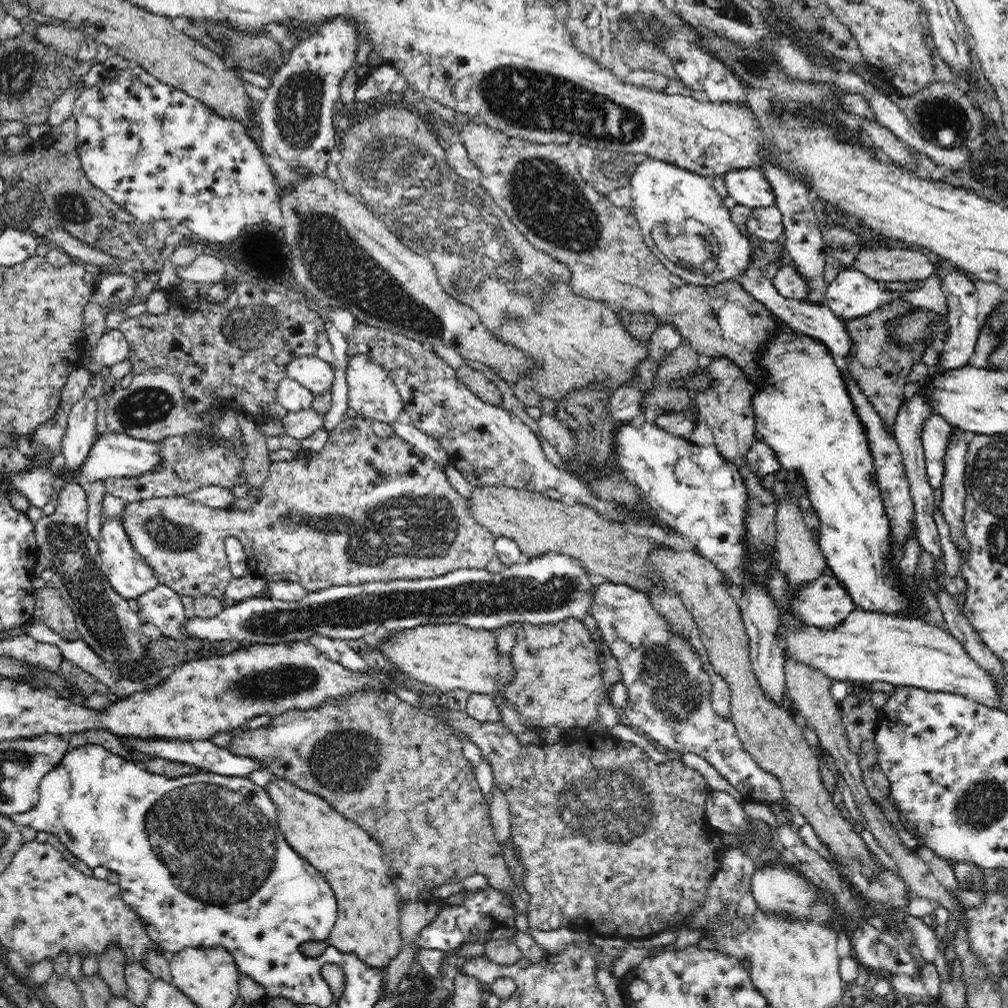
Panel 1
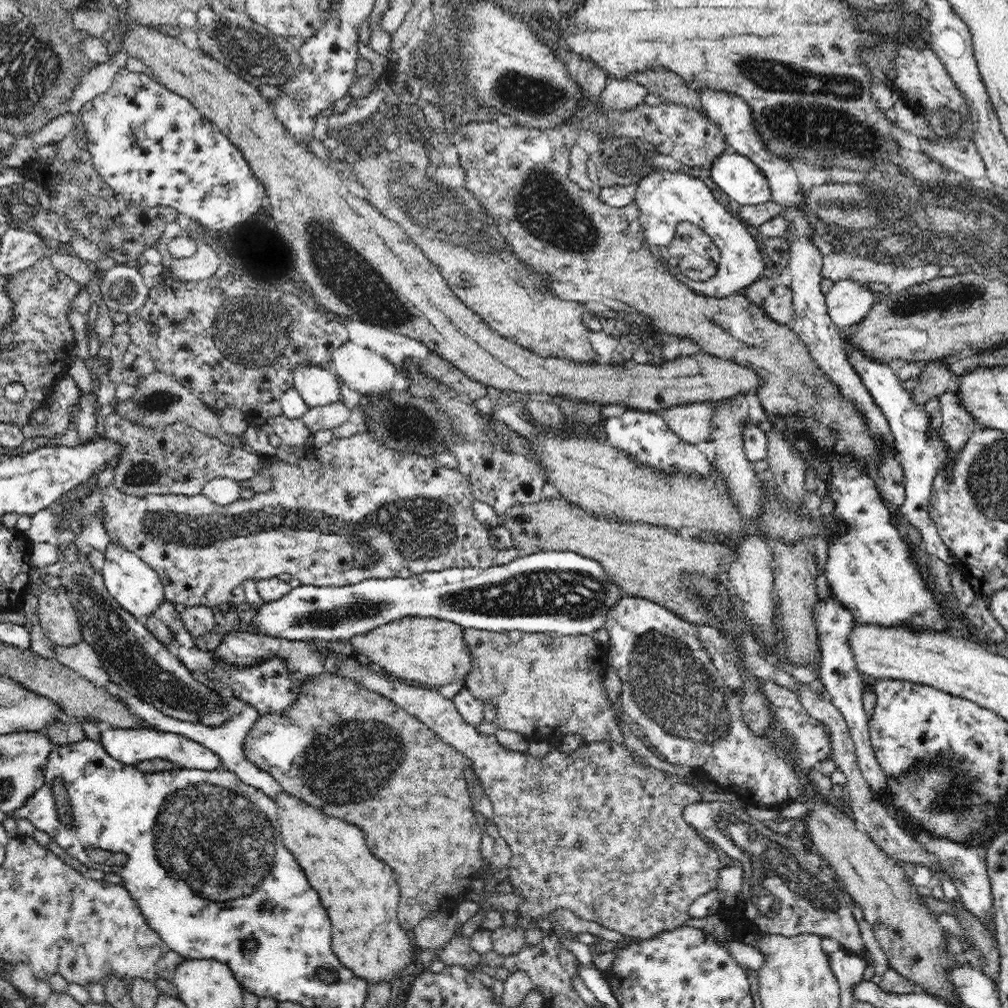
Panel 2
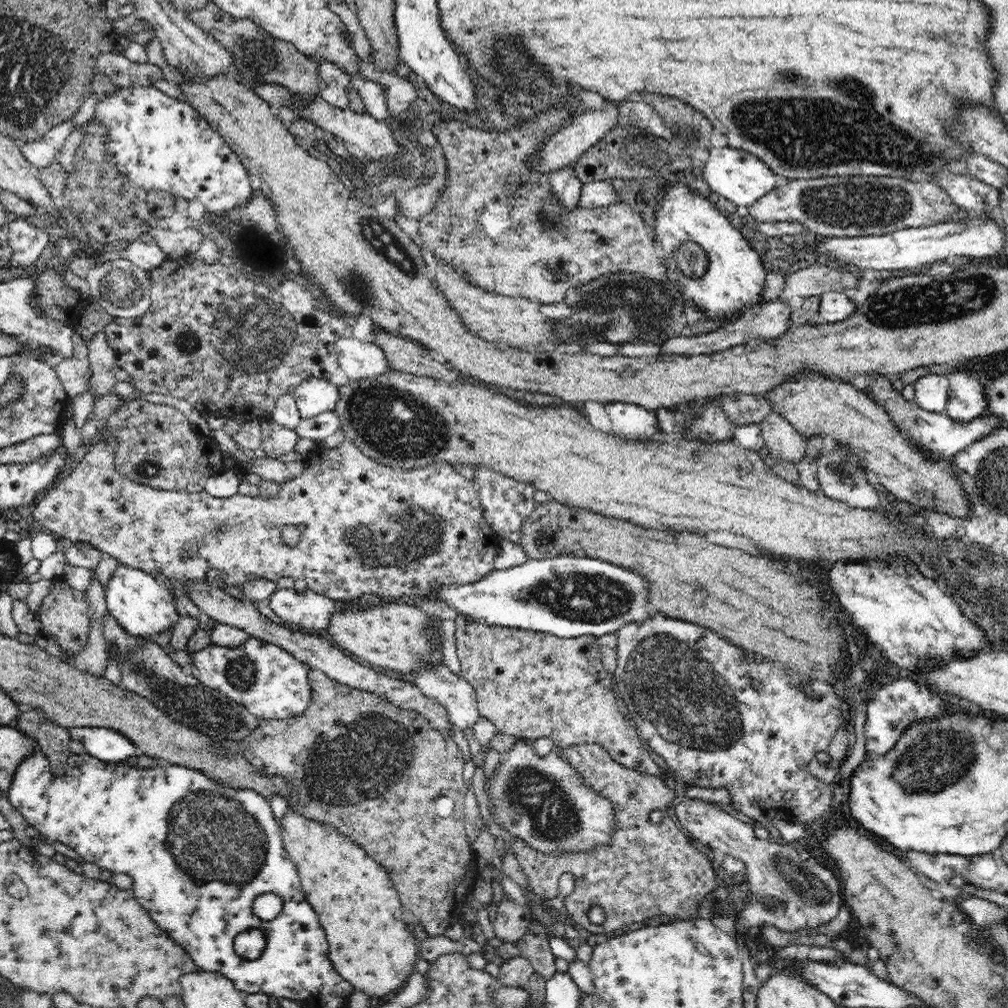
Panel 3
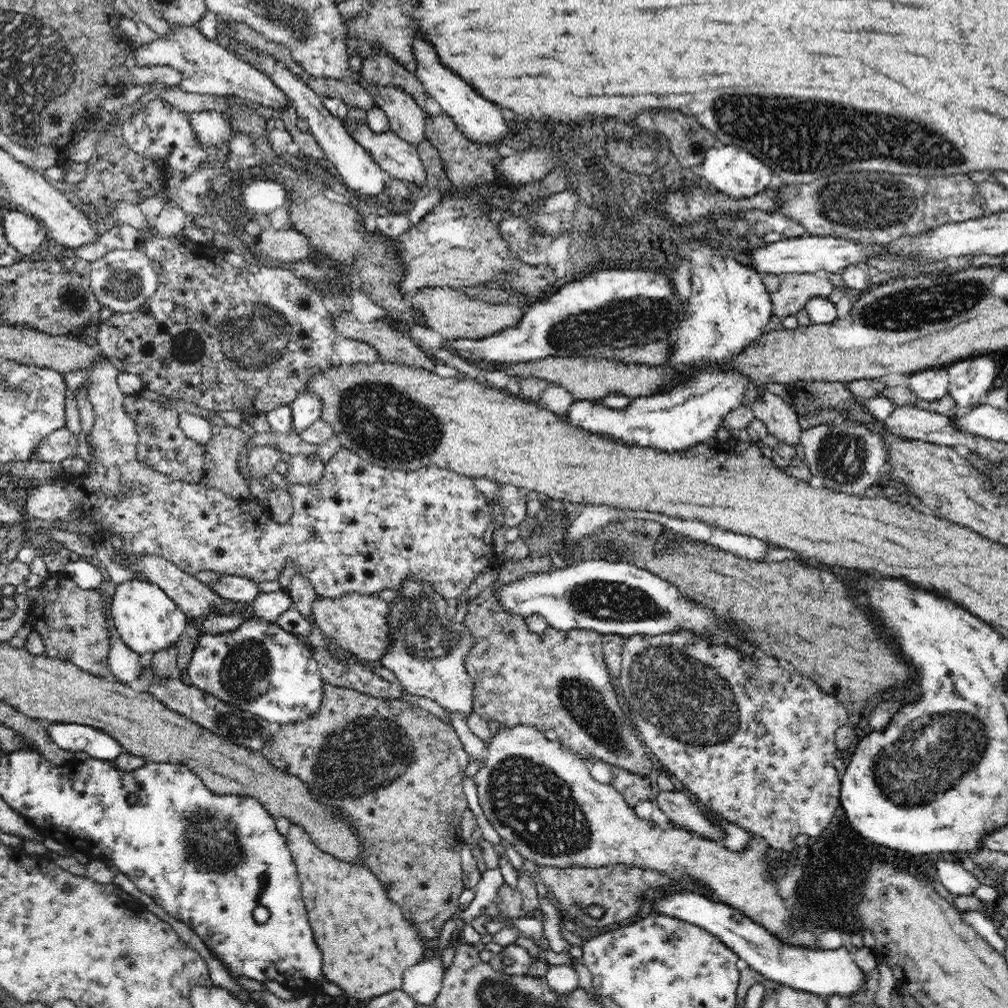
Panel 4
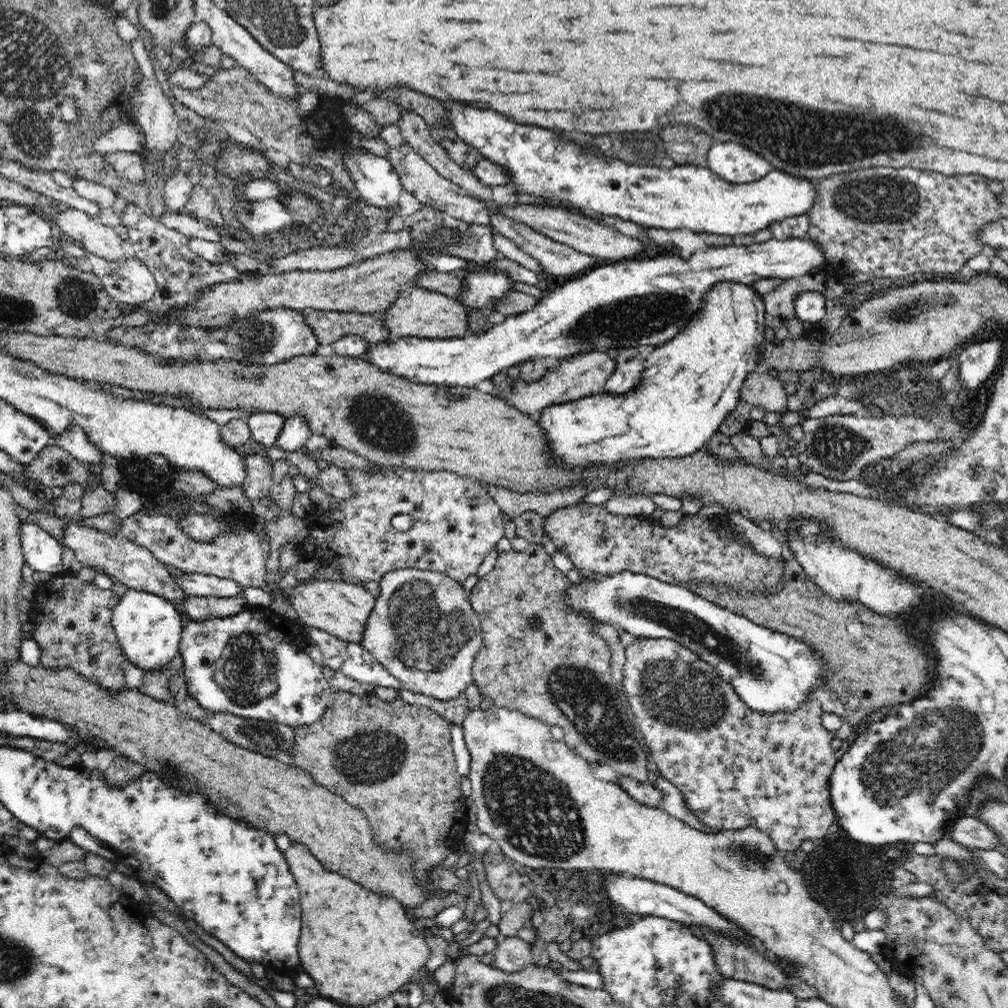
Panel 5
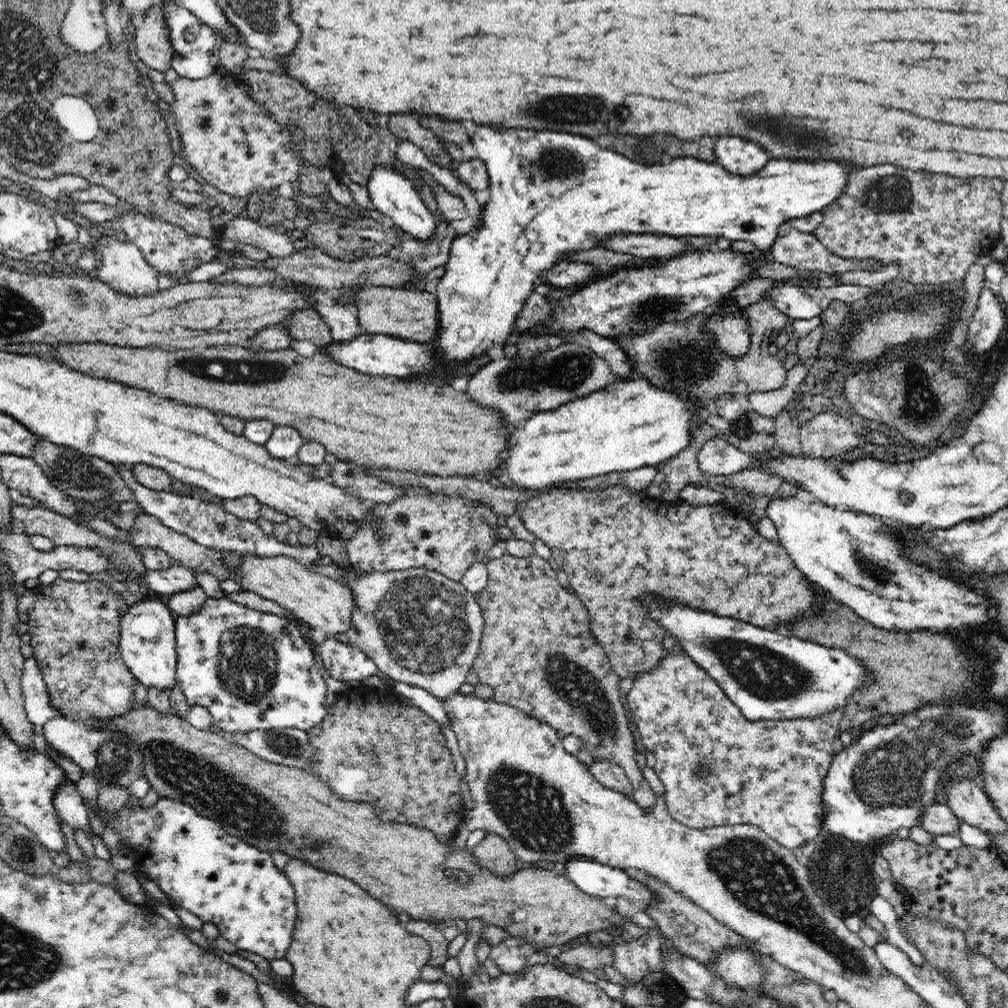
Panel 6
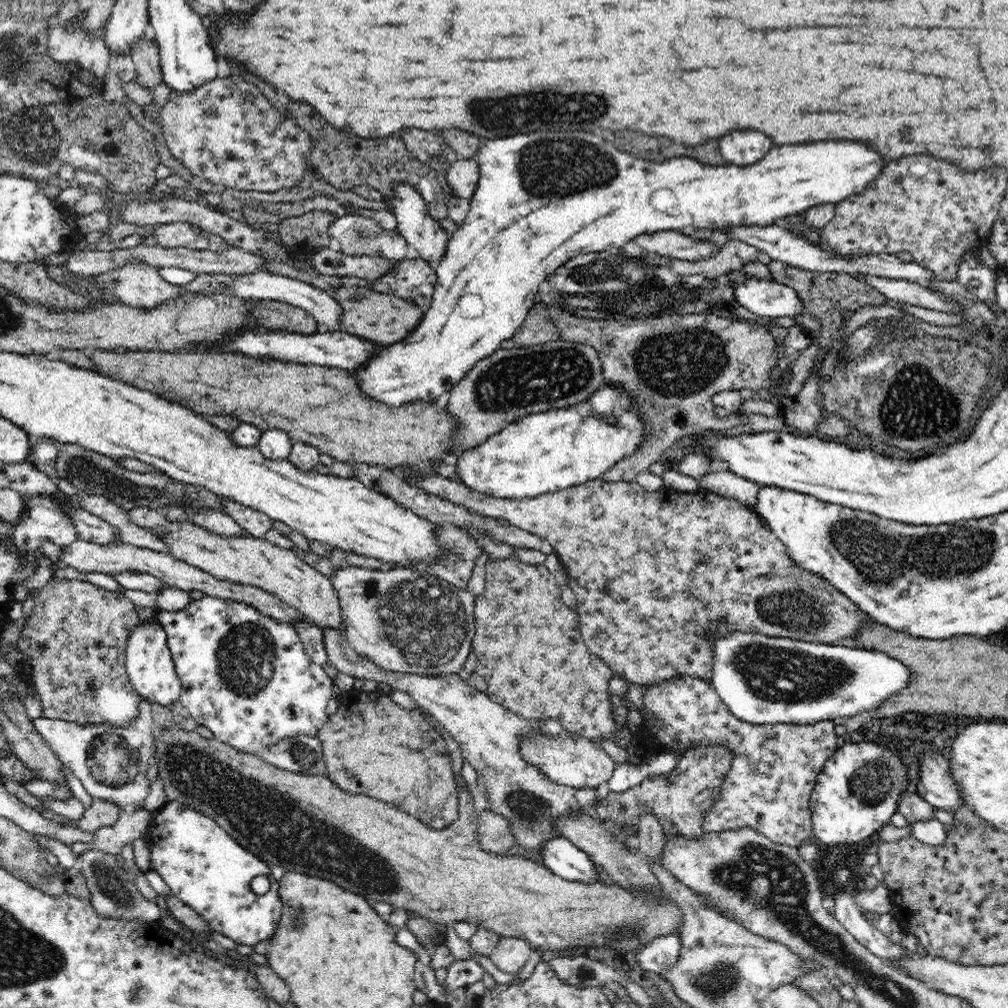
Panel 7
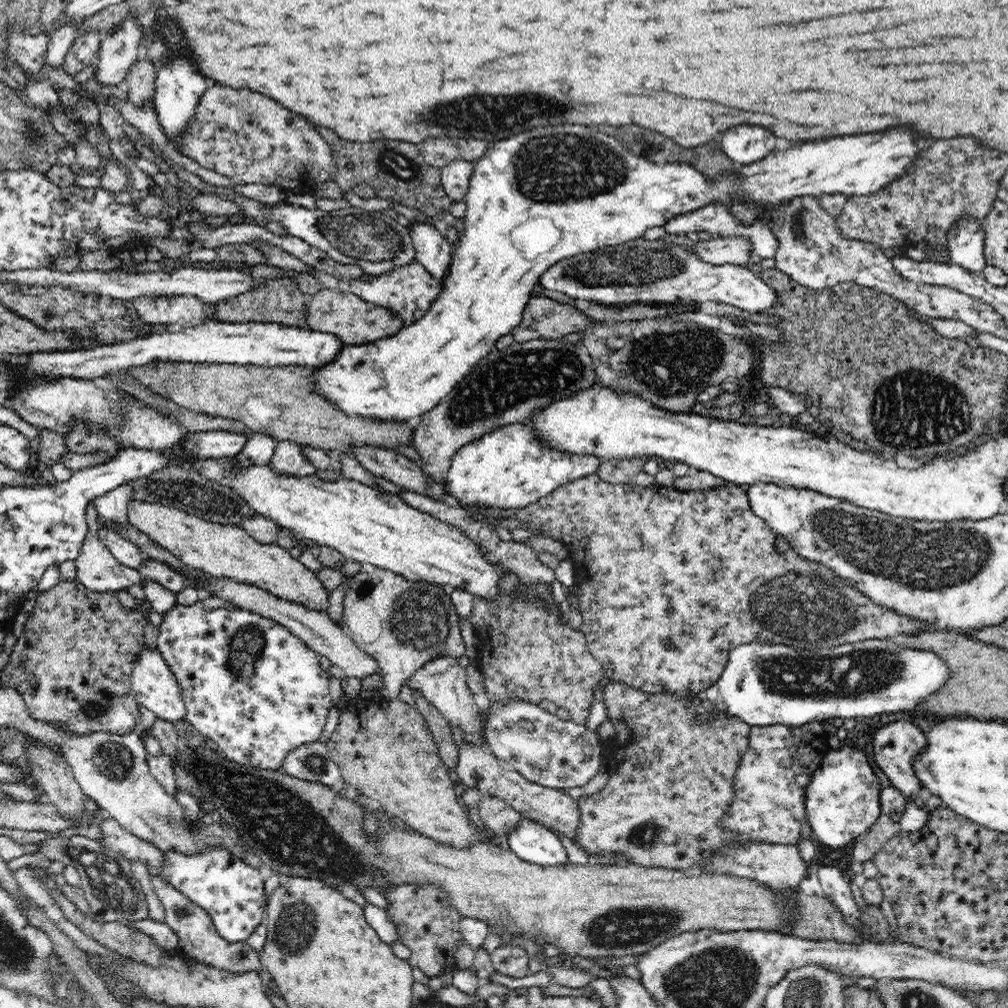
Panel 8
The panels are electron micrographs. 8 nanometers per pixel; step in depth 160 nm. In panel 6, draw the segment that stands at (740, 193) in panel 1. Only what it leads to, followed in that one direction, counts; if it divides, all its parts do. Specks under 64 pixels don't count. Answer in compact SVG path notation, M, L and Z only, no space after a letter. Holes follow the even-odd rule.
M718 138L716 140L716 158L729 173L740 176L751 176L759 172L770 161L770 156L760 150L754 142L744 142L740 138Z

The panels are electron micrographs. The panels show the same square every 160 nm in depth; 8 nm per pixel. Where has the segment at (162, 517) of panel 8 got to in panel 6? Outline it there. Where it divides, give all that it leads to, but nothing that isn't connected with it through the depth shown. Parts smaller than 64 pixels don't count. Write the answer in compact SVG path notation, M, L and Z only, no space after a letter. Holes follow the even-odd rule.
M254 553L244 554L244 562L242 562L242 568L240 568L240 574L236 576L235 581L240 583L243 590L248 592L255 592L259 594L263 599L274 601L278 603L284 609L292 612L296 619L309 624L311 627L320 627L327 632L327 634L338 634L341 632L347 632L352 626L352 614L359 608L359 600L354 595L354 591L350 586L346 586L333 578L318 574L312 568L295 558L290 558L286 555L276 555L260 557Z

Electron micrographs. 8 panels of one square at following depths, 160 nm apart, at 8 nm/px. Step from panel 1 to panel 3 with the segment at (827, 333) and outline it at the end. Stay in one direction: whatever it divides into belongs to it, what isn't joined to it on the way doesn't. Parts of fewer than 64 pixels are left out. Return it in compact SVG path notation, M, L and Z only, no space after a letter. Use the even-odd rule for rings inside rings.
M864 374L867 381L865 390L872 399L876 399L876 404L880 405L894 421L894 425L908 437L910 443L918 445L925 456L933 460L944 460L951 462L958 451L961 451L982 435L989 434L990 431L996 430L997 427L1003 426L1000 420L987 412L969 420L968 422L958 422L950 420L945 413L933 413L920 408L915 401L906 401L903 392L896 392L893 386L893 377L886 374Z

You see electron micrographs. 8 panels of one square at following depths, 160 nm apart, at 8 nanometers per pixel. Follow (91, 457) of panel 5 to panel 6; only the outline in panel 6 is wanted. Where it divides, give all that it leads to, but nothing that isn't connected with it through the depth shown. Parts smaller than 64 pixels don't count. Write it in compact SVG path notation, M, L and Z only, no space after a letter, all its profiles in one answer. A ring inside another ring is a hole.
M115 466L117 471L122 473L128 487L134 491L134 498L137 508L143 508L146 514L155 516L164 526L184 533L190 539L196 541L199 545L205 546L214 551L226 550L242 554L254 553L260 557L286 555L295 558L305 565L313 565L317 558L317 549L315 546L298 547L280 542L273 534L264 534L262 529L252 521L242 520L234 516L231 512L224 510L220 505L215 505L198 498L197 496L178 495L170 491L155 491L142 486L124 466Z

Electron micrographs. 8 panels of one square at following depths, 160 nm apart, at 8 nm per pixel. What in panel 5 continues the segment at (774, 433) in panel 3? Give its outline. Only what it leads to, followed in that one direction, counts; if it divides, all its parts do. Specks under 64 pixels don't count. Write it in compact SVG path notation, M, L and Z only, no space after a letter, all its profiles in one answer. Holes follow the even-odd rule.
M752 371L752 378L746 379L740 390L744 401L753 407L766 409L767 413L776 413L777 416L788 412L786 390L775 372Z

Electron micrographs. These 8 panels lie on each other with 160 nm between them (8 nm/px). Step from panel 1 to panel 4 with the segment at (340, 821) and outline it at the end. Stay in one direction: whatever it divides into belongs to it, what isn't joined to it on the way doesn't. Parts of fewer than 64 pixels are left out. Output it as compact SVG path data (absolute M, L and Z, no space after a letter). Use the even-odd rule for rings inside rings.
M299 824L289 827L285 840L302 882L302 896L308 918L312 918L312 930L316 930L316 942L320 942L320 950L324 950L324 974L332 978L332 984L346 992L346 998L356 1000L370 1000L391 990L402 989L404 971L424 959L424 942L413 924L402 916L400 908L390 902L378 878L370 870L346 864L346 860L320 849Z

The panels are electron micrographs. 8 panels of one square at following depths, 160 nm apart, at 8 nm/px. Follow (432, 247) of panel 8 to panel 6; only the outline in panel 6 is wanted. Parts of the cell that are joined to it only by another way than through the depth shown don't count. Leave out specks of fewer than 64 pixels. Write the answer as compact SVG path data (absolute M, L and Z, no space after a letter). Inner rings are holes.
M374 166L366 186L372 208L376 208L386 216L393 218L395 226L399 230L403 230L406 237L426 242L434 234L437 223L433 213L424 205L420 192L404 174L392 169L392 167Z

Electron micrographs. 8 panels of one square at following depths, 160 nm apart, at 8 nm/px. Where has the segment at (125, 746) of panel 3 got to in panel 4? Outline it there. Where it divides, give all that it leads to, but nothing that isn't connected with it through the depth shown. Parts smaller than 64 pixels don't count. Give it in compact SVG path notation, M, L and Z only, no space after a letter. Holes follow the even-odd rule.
M46 723L45 730L60 747L72 752L88 752L95 759L112 761L124 752L116 739L92 726Z

